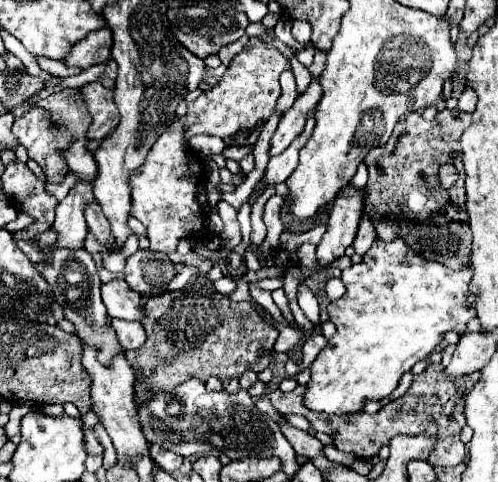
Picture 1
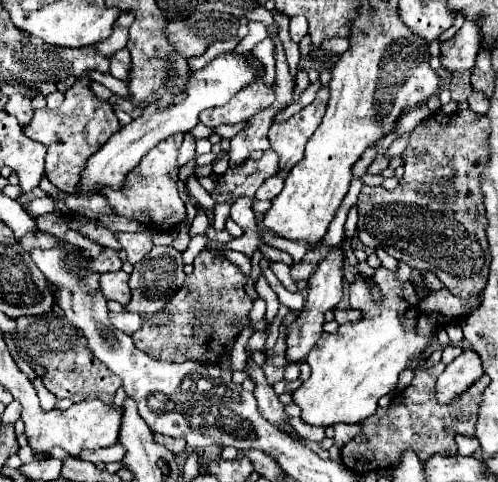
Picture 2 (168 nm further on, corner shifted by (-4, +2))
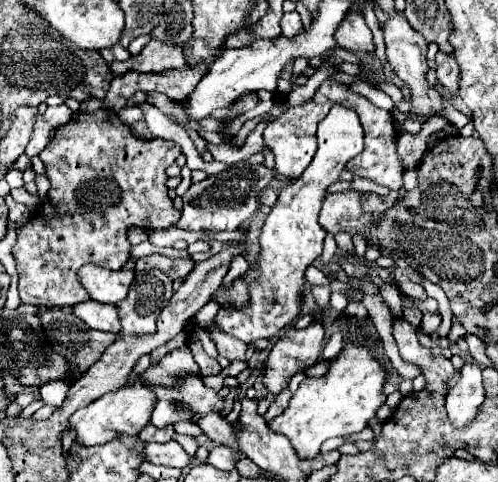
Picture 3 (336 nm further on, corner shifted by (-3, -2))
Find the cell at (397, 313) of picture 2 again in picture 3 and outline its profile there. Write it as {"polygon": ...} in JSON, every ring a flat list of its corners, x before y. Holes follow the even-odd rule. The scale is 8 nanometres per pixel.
{"polygon":[[347,342,341,352,329,360,329,370,321,378,305,378,293,394,287,410,271,420,269,428,287,436,299,458,315,458,327,438,361,432,385,402,383,384,387,370,375,356,375,348,363,342]]}

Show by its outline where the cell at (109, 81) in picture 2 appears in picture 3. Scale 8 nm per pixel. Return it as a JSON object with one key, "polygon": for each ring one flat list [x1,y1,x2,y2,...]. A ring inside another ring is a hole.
{"polygon":[[141,102,139,108,143,110,145,122,147,122,147,126,149,126,149,130,151,130,151,134,153,134,155,138,169,138,171,142,175,142,175,144,181,146,183,154,187,156,187,166,189,166,191,170,201,168,201,170,205,170,207,174,217,174,219,170,225,170,225,166,219,164,219,162,205,164,203,158,197,154,197,150,195,150,195,146,193,146,189,134,185,132,185,128,179,126,179,124,175,124,175,122,171,122,159,108,155,108,155,106,151,106,151,104,145,104,145,102]]}

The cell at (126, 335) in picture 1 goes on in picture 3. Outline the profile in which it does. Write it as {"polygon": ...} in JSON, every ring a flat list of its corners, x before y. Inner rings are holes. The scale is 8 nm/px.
{"polygon":[[87,300,87,302,73,306,73,310,87,326,91,326,95,330,111,332,111,334,119,334,119,330,121,330,115,306,105,306,101,302]]}

